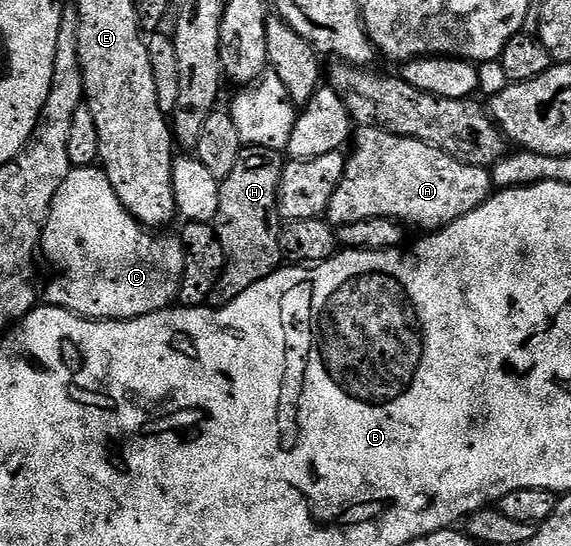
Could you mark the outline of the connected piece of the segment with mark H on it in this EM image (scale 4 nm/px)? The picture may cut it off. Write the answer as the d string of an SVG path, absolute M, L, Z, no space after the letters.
M244 146L237 165L233 165L233 173L219 184L220 209L213 226L221 241L221 249L225 249L227 264L223 266L217 285L213 285L209 303L214 308L237 301L245 289L278 271L284 262L279 240L281 216L278 212L279 178L284 162L284 156L278 151Z

